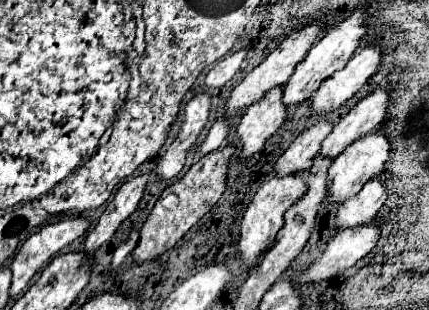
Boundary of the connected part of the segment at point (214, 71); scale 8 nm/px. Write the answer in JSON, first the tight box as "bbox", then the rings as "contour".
{"bbox":[205,50,247,90],"contour":[[[239,50],[239,52],[231,54],[231,56],[223,58],[221,62],[217,62],[217,64],[209,70],[209,74],[205,76],[205,86],[207,86],[209,90],[213,90],[213,88],[221,88],[223,84],[227,84],[227,82],[239,72],[239,68],[241,68],[245,56],[247,56],[247,50]]]}

